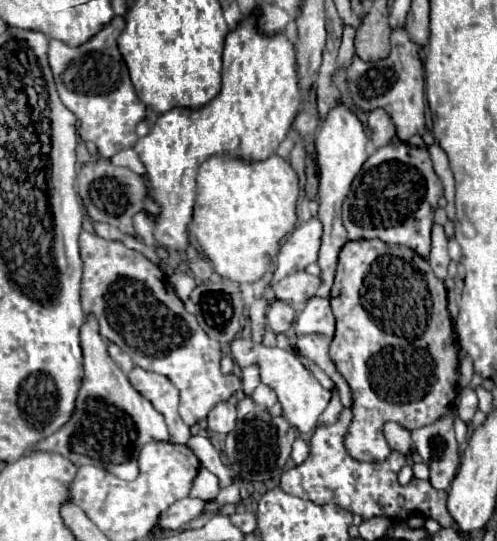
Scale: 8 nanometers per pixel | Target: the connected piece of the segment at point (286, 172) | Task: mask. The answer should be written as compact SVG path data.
M278 155L268 157L266 161L246 163L236 157L210 157L198 169L198 191L194 205L194 219L190 225L192 235L196 237L202 253L212 263L214 271L234 283L256 283L264 277L270 267L272 257L280 249L280 241L290 235L296 227L296 201L300 193L298 175Z

